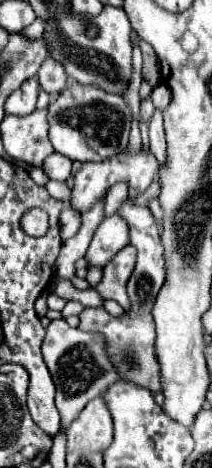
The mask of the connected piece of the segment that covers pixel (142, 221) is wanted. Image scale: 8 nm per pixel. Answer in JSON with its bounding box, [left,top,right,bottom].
[79,200,165,394]

